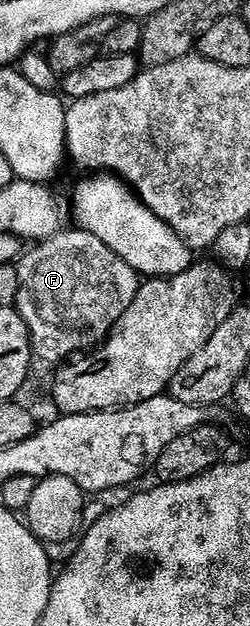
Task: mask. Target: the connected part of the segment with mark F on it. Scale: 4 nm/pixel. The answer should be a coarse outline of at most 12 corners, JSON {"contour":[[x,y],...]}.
{"contour":[[88,231],[18,263],[35,358],[103,344],[141,285]]}

